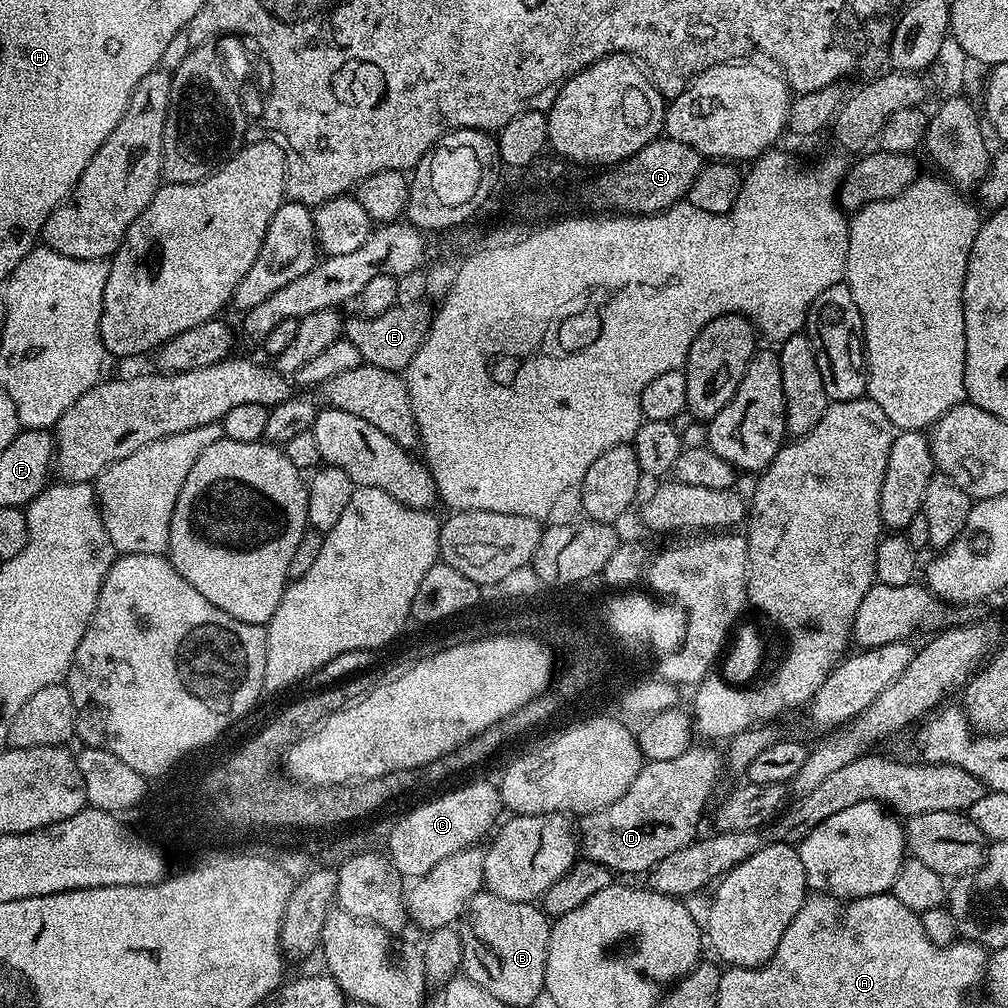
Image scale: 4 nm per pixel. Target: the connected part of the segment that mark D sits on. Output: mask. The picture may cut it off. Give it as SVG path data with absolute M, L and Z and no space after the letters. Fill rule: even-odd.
M691 746L685 750L684 754L679 754L678 758L667 759L665 761L649 760L641 767L640 772L634 778L634 782L630 786L630 790L626 790L626 794L622 794L622 798L618 798L618 802L610 802L610 806L606 806L602 810L594 810L593 812L585 812L578 820L578 844L582 849L583 855L589 860L598 862L602 866L606 866L614 874L620 872L641 872L647 874L651 872L652 867L658 862L662 862L662 858L670 858L670 854L674 854L674 850L682 850L685 846L697 839L700 823L704 820L704 807L708 804L708 799L712 796L712 791L716 788L716 783L720 780L720 764L722 768L722 756L715 752L715 747L704 746L708 748L698 748Z

